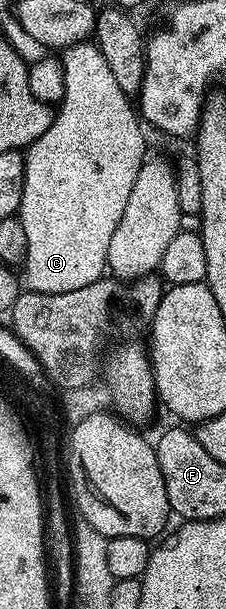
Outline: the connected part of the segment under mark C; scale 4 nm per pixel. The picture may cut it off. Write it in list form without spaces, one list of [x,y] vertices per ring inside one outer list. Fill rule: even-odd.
[[[97,42],[74,43],[61,52],[60,62],[64,69],[64,97],[50,128],[25,152],[26,176],[20,212],[24,234],[28,237],[24,283],[29,290],[45,295],[84,289],[103,278],[107,270],[108,241],[112,241],[112,233],[116,233],[116,225],[124,217],[128,193],[132,193],[136,173],[147,154],[143,124],[131,100],[116,85]]]

